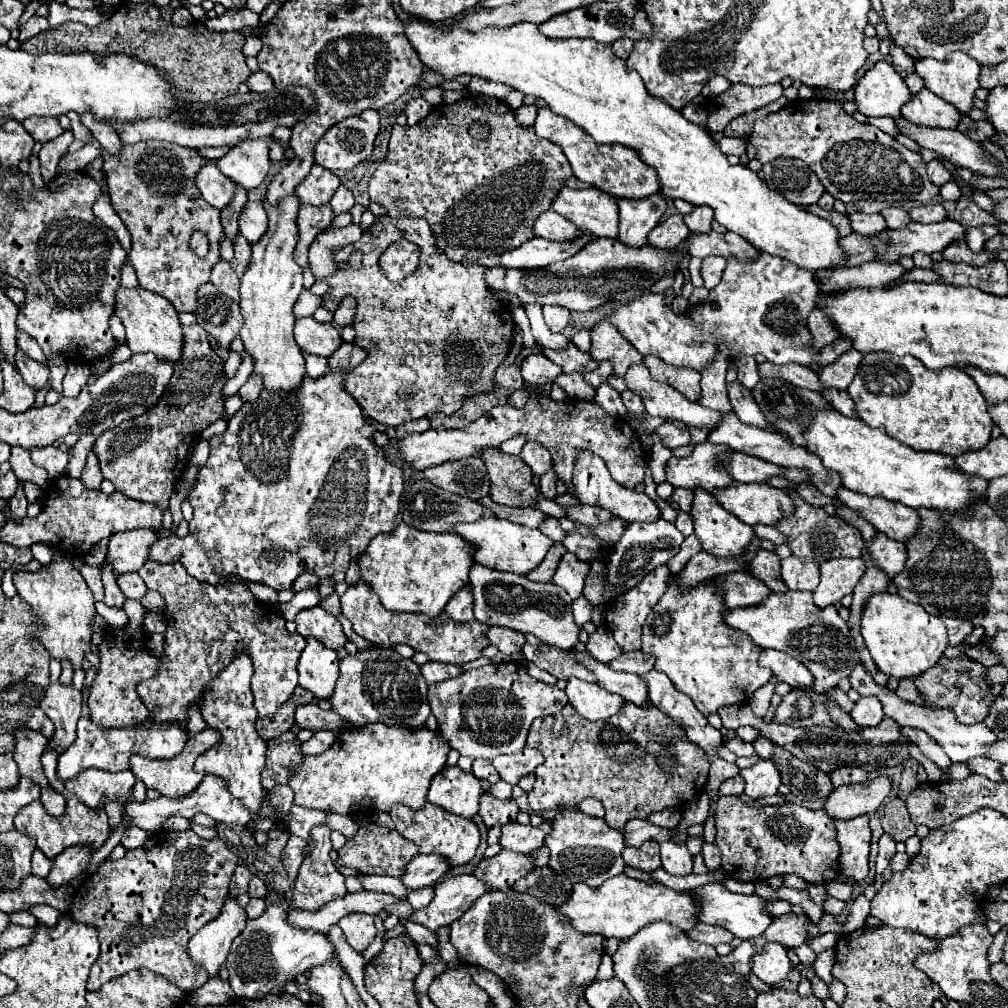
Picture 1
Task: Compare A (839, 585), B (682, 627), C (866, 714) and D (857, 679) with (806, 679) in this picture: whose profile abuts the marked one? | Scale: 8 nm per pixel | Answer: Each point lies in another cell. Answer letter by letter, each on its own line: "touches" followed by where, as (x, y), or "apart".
A: apart
B: touches (763, 666)
C: apart
D: apart

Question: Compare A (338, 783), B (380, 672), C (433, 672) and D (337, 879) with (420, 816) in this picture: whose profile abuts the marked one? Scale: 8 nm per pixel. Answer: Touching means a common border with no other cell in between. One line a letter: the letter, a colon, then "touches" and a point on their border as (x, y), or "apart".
A: touches (407, 806)
B: apart
C: apart
D: apart

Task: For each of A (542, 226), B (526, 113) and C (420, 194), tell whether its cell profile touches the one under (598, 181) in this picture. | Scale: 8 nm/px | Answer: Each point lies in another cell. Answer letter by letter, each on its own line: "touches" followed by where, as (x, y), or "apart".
A: apart
B: touches (536, 115)
C: touches (558, 146)

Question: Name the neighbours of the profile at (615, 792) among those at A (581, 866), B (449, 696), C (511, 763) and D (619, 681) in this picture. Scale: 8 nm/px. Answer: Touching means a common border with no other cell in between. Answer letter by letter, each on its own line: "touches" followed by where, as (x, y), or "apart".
A: touches (610, 825)
B: touches (540, 717)
C: touches (540, 752)
D: touches (637, 704)

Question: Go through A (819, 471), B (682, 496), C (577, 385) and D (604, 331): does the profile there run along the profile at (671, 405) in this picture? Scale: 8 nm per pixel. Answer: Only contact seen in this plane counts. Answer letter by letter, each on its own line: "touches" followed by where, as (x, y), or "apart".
A: touches (718, 424)
B: apart
C: apart
D: touches (631, 366)

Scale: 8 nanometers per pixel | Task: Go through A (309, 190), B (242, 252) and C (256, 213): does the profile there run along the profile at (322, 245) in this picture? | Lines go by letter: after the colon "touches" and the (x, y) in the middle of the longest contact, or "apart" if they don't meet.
A: apart
B: apart
C: apart

